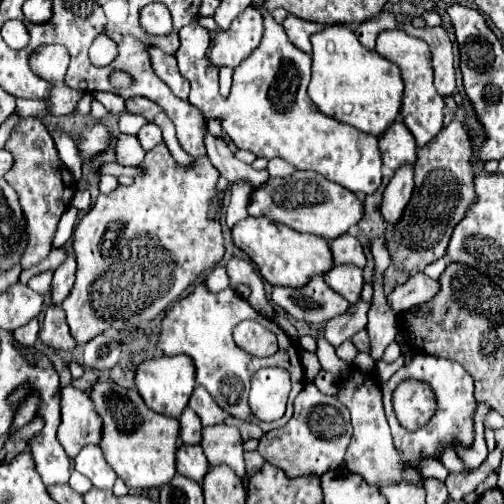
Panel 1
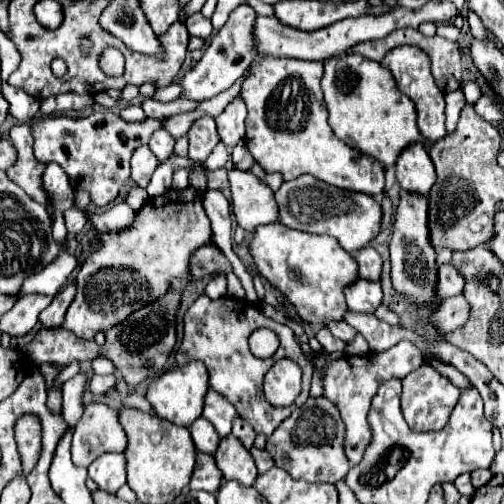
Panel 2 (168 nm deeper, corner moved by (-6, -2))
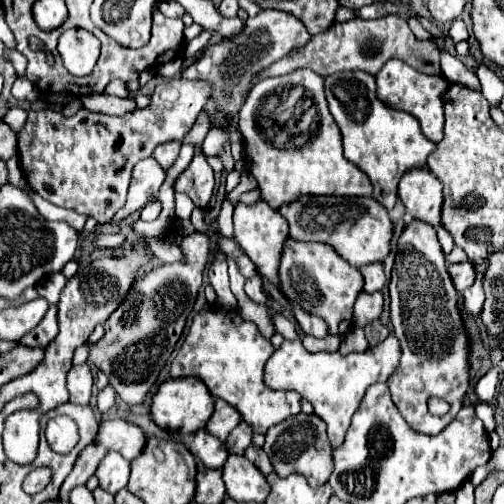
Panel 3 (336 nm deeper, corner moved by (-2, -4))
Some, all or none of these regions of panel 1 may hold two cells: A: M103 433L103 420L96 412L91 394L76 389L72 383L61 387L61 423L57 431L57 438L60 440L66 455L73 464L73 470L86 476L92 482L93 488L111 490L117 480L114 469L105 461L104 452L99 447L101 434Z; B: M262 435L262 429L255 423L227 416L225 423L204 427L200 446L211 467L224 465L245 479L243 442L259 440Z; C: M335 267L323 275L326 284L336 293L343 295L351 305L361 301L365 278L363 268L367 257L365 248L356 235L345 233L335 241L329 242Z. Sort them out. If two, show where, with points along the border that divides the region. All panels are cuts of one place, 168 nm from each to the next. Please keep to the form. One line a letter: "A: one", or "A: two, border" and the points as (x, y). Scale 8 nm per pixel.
A: two, border (98, 445), (87, 444), (72, 461)
B: two, border (224, 423), (233, 425), (238, 430), (243, 441)
C: two, border (335, 265), (351, 264), (362, 268)

